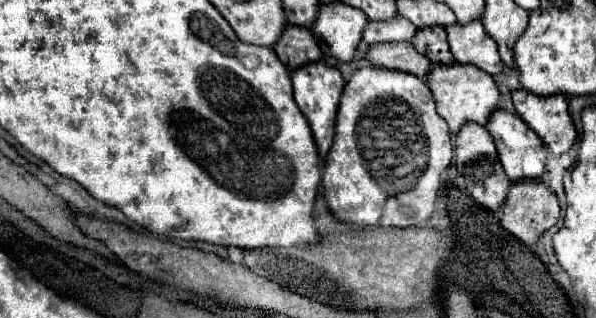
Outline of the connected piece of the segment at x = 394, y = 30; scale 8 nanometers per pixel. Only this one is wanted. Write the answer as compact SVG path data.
M398 17L388 23L368 23L364 31L364 41L368 45L378 45L378 43L402 43L402 41L412 41L416 35L416 27L408 23L408 19Z

